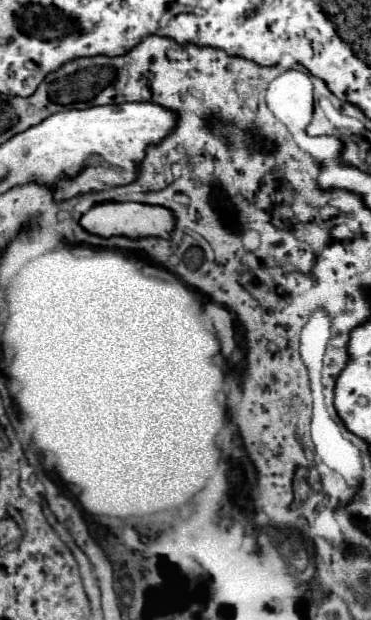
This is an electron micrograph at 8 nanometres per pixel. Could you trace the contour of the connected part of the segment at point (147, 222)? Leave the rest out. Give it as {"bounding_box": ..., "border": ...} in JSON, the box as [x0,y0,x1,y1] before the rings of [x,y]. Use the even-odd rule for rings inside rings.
{"bounding_box":[79,203,175,239],"border":[[[99,203],[93,205],[87,213],[81,215],[79,225],[87,229],[91,235],[99,237],[129,237],[129,239],[139,239],[139,237],[171,237],[175,229],[175,213],[163,205],[147,205],[147,203]]]}

